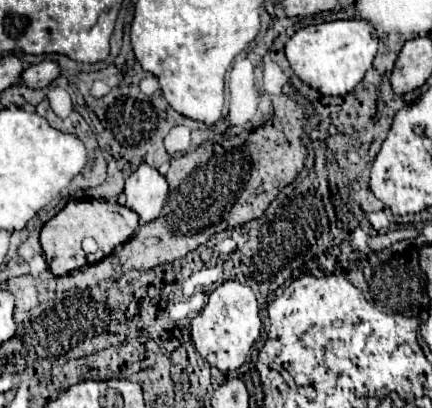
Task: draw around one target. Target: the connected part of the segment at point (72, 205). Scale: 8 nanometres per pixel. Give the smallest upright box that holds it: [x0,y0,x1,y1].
[41,200,139,276]

